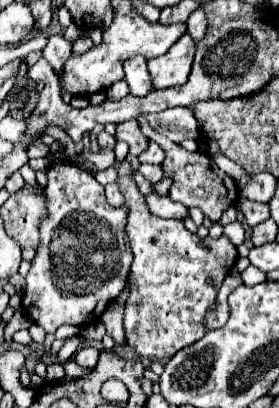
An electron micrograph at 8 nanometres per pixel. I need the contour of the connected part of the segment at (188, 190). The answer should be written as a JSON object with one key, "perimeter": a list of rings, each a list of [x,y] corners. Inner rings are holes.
{"perimeter":[[[139,115],[137,121],[141,123],[143,133],[145,133],[151,141],[159,143],[159,145],[165,149],[165,155],[167,155],[167,157],[165,157],[165,161],[163,161],[163,169],[165,169],[165,175],[171,175],[171,177],[173,177],[173,185],[171,185],[171,189],[169,189],[169,199],[171,199],[171,201],[179,201],[179,203],[183,203],[183,205],[187,205],[187,207],[197,207],[197,209],[201,209],[203,215],[209,217],[211,221],[219,221],[219,217],[223,215],[223,211],[225,211],[229,205],[233,205],[235,201],[229,199],[227,187],[225,187],[223,179],[219,177],[213,159],[211,159],[209,155],[205,155],[205,153],[199,153],[199,151],[189,153],[189,151],[179,149],[177,143],[169,141],[165,135],[159,135],[157,131],[153,131],[153,129],[149,127],[149,123],[144,115]]]}

